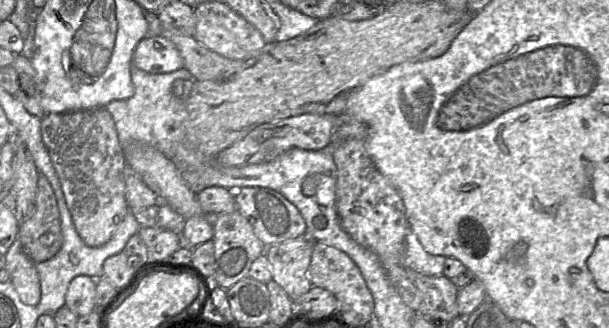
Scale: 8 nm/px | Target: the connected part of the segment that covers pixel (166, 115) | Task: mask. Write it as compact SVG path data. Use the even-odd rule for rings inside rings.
M132 64L131 80L134 94L128 99L113 100L104 108L111 114L122 146L126 142L139 141L156 147L172 130L177 129L186 118L186 99L193 84L191 73L183 66L169 73L148 73ZM175 80L184 80L183 95L175 97L171 92Z

